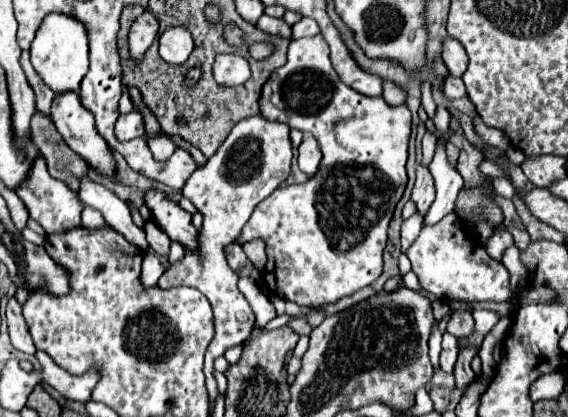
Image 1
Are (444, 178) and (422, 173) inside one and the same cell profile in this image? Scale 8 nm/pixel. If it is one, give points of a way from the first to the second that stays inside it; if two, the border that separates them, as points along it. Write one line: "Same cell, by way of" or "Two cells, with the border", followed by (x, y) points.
Two cells, with the border (423, 220), (426, 218), (428, 209), (436, 198), (435, 183), (428, 167)

